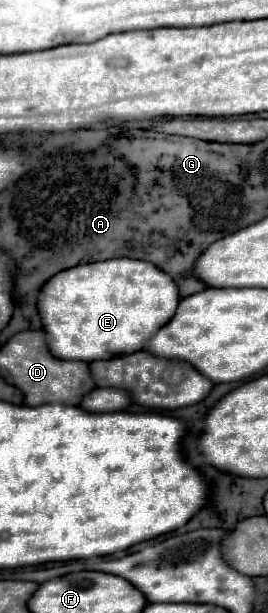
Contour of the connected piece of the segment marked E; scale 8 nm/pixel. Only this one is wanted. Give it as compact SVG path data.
M118 258L118 260L104 260L104 262L82 264L70 270L62 270L44 284L42 294L38 298L38 310L42 314L42 326L48 336L50 352L56 358L66 356L64 360L96 362L144 350L146 342L162 326L166 326L166 322L170 322L174 310L178 308L178 302L180 296L176 282L166 272L158 270L158 266L146 260Z

